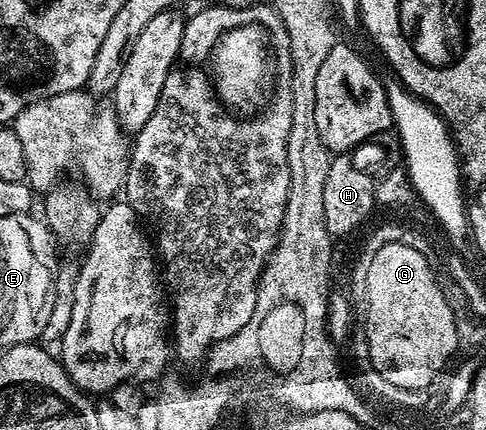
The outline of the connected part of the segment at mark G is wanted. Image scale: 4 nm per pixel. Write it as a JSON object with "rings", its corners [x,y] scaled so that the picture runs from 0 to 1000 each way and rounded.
{"rings":[[[813,560],[784,572],[757,623],[747,763],[759,793],[761,844],[788,881],[813,900],[883,905],[899,865],[922,844],[924,828],[944,812],[942,740],[932,740],[932,719],[883,612],[885,600],[874,588]]]}

